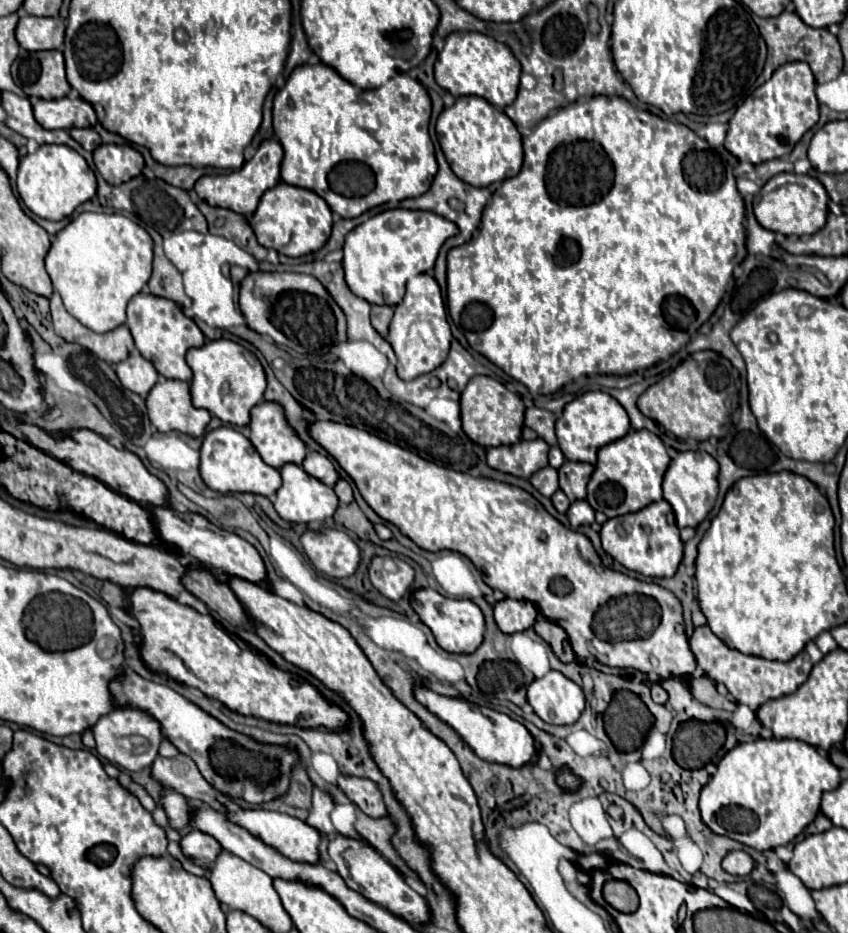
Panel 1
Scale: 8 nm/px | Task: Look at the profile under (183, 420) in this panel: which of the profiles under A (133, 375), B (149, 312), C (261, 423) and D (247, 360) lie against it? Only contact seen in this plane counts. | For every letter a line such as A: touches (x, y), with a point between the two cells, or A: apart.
A: touches (152, 388)
B: touches (174, 378)
C: apart
D: touches (193, 403)

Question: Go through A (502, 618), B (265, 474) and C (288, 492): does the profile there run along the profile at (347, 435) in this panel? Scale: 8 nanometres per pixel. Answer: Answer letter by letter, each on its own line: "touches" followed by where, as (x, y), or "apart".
A: touches (525, 600)
B: apart
C: apart

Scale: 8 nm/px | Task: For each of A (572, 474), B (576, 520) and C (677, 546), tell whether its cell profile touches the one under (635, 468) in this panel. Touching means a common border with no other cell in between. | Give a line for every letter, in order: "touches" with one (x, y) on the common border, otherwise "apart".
A: touches (588, 482)
B: touches (590, 505)
C: touches (635, 511)

